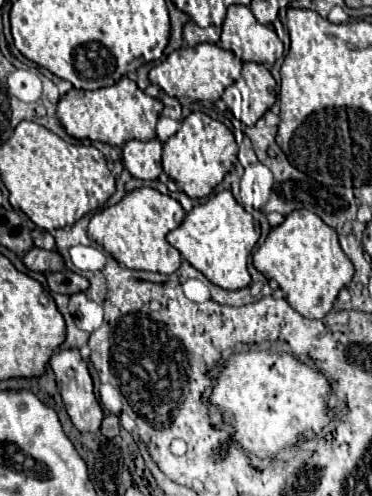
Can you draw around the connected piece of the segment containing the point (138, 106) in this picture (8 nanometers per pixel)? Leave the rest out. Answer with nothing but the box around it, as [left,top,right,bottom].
[57,78,163,146]

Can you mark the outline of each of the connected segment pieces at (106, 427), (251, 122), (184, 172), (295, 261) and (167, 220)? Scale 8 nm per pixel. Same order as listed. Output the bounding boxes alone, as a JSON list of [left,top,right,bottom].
[[101,414,121,438],[221,62,275,126],[163,112,237,198],[253,210,353,318],[87,188,185,274]]

